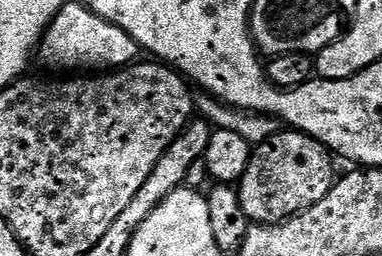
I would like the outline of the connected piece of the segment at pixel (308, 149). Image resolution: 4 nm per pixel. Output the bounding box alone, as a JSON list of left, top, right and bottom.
[237,128,335,226]

